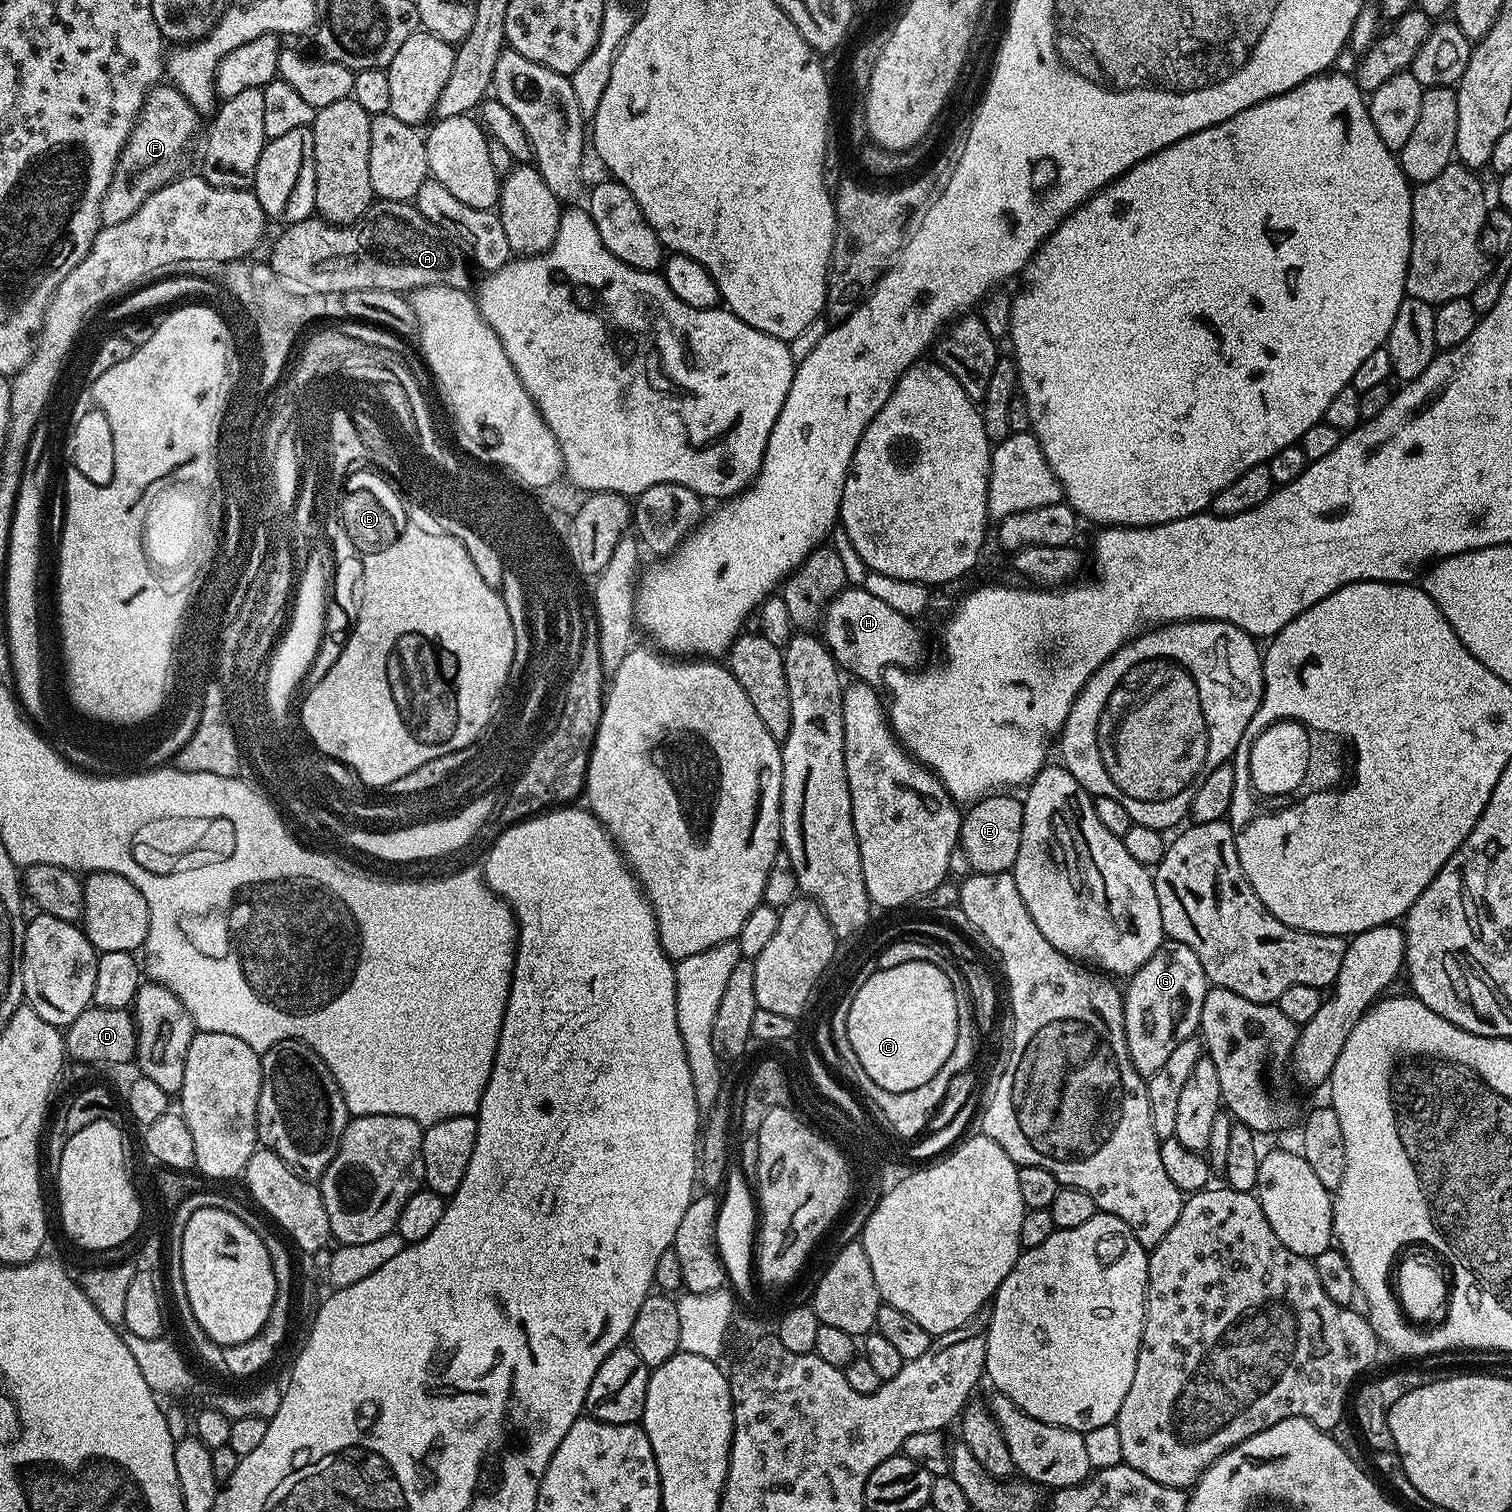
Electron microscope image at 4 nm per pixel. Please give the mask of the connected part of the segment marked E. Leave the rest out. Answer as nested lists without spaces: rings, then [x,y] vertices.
[[[993,794],[976,801],[963,813],[960,822],[959,851],[964,851],[973,873],[1012,872],[1016,867],[1018,846],[1022,846],[1024,802],[1016,794]]]

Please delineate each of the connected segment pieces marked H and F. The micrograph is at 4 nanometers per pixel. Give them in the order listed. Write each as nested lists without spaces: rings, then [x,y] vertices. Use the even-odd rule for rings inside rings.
[[[846,586],[833,600],[829,600],[828,607],[824,610],[822,639],[845,673],[853,672],[857,681],[876,686],[881,683],[882,674],[889,668],[912,670],[921,663],[919,660],[924,656],[924,636],[916,629],[916,623],[915,619],[903,616],[886,606],[881,599],[874,598],[862,586]]]
[[[161,82],[149,90],[144,100],[144,109],[122,150],[120,161],[116,163],[116,172],[100,203],[100,219],[104,224],[126,222],[126,218],[130,218],[150,194],[177,179],[184,151],[195,138],[196,127],[200,123],[201,117],[194,106],[190,106],[188,99],[171,83]]]

